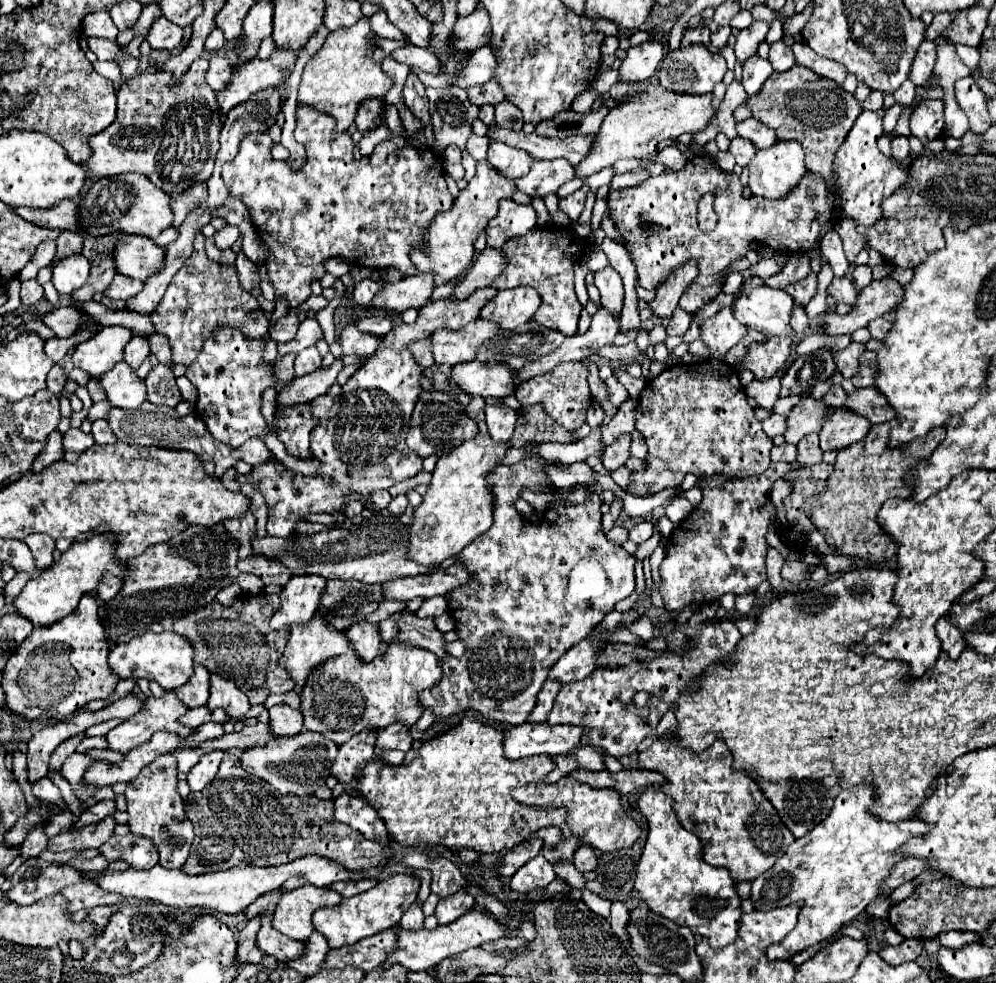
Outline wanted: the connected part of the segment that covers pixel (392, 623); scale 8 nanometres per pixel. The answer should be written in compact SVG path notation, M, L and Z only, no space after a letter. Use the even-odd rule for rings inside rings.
M389 616L389 618L385 618L385 620L379 622L377 628L379 628L379 632L381 632L381 640L383 640L383 642L387 642L387 644L391 642L391 636L397 634L397 628L395 628L395 626L397 626L397 620L393 620L393 616Z

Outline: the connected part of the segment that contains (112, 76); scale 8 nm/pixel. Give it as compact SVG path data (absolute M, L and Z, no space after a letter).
M97 62L97 64L93 64L93 68L95 68L101 76L107 76L109 80L113 80L113 82L119 84L121 72L119 72L119 66L117 66L117 64L113 64L113 62Z

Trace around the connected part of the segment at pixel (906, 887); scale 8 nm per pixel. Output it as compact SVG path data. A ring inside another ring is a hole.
M907 882L907 884L901 884L889 898L891 898L891 904L899 904L899 902L903 902L905 898L909 898L911 894L913 894L913 890L915 890L915 884L913 882Z

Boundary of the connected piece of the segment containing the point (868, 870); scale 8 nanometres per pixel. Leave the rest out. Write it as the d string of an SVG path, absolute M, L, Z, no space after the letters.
M859 784L841 790L833 802L831 814L803 838L795 840L783 858L751 882L749 900L755 910L769 912L777 906L803 902L793 932L789 932L781 944L767 948L769 960L791 960L801 950L823 942L865 912L867 904L879 896L881 882L889 876L895 862L903 860L897 850L915 834L931 830L930 824L919 820L883 822L871 816L869 806L875 802L875 790L871 788L871 784Z

